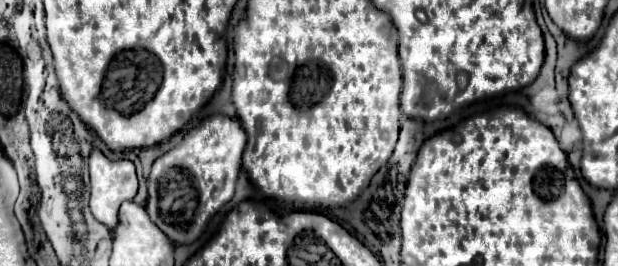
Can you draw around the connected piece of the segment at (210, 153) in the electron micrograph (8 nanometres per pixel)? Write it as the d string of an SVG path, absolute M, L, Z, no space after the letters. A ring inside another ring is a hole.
M211 115L199 127L193 127L183 141L161 155L151 169L147 179L149 185L149 199L147 199L147 213L151 221L173 241L173 243L193 243L205 231L205 225L211 215L215 215L227 201L231 201L235 193L235 181L241 170L241 155L245 149L245 131L235 117L227 115Z

